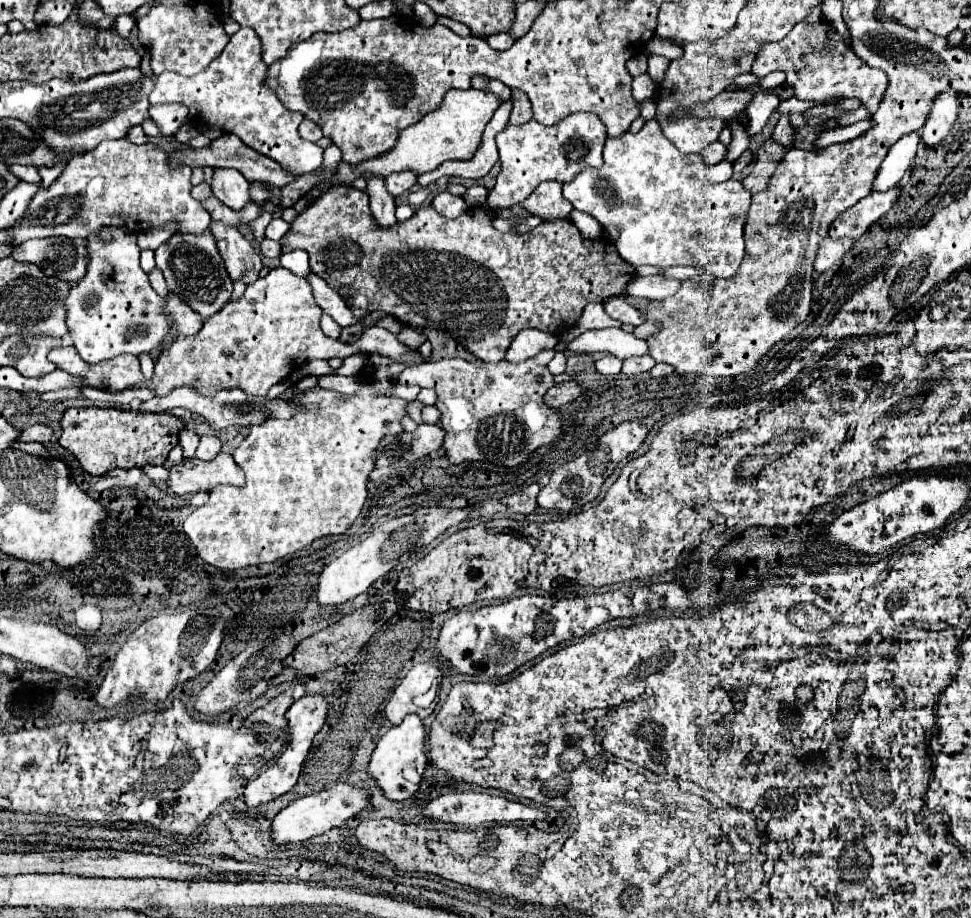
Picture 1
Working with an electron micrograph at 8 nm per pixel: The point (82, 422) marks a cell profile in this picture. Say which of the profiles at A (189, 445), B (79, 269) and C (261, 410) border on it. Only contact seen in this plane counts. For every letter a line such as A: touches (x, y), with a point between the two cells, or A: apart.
A: touches (178, 436)
B: apart
C: touches (152, 412)

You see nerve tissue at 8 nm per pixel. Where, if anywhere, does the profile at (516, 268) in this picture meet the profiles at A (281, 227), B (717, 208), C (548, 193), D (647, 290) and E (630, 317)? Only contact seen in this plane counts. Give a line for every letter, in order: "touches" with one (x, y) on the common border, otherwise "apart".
A: touches (286, 233)
B: touches (621, 256)
C: touches (555, 219)
D: touches (629, 284)
E: touches (613, 297)

